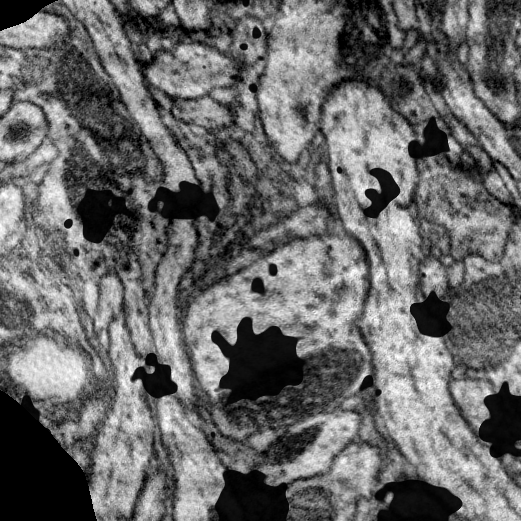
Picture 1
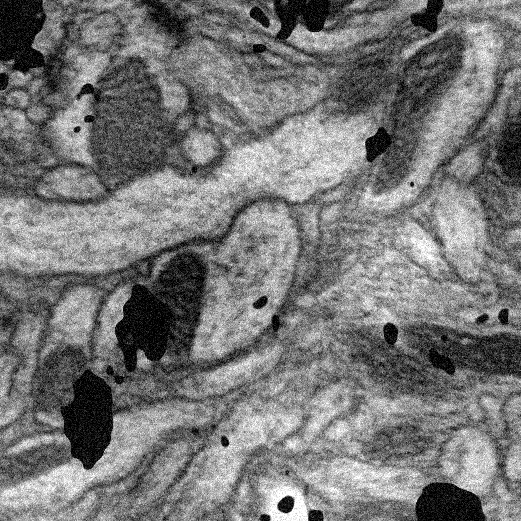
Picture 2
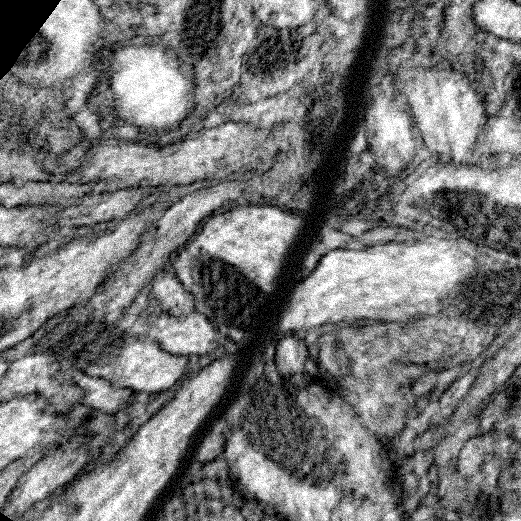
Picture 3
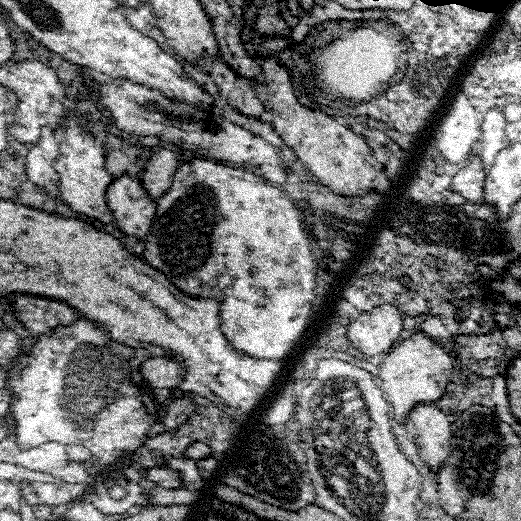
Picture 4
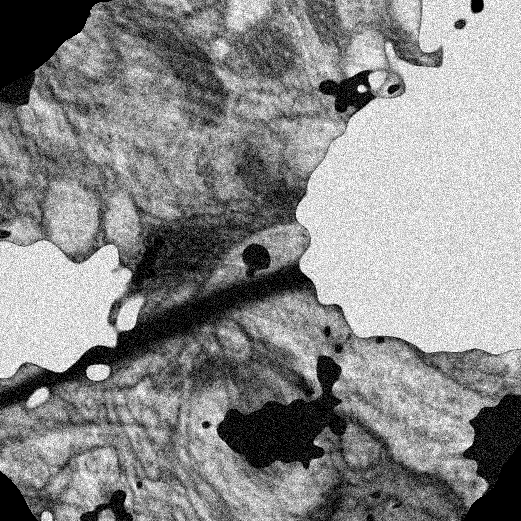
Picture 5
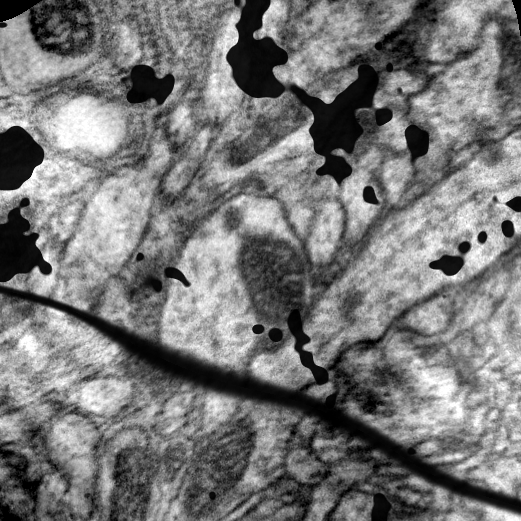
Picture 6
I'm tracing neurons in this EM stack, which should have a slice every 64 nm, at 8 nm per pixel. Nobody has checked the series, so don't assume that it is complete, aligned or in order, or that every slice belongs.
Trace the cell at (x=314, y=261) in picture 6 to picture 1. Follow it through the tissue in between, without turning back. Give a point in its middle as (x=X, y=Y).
(x=313, y=441)

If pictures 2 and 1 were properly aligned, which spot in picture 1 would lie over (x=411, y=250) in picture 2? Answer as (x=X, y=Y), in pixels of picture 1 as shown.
(x=219, y=127)

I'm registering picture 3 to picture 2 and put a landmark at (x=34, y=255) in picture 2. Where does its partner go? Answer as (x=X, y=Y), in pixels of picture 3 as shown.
(x=164, y=435)

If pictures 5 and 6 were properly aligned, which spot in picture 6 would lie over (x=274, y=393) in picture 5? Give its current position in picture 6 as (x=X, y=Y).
(x=360, y=370)

